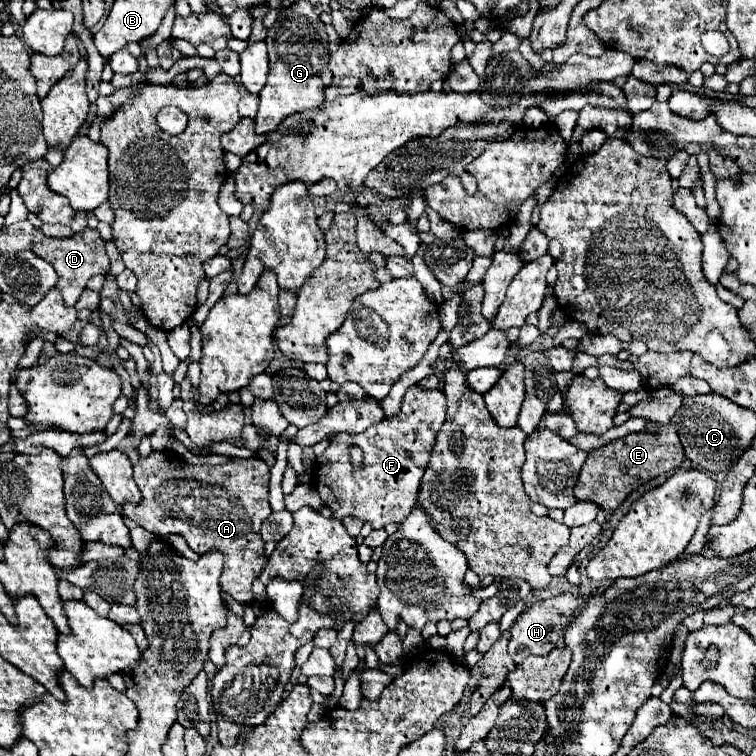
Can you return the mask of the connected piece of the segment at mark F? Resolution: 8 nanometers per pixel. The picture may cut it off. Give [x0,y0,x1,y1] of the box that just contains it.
[312,385,446,529]

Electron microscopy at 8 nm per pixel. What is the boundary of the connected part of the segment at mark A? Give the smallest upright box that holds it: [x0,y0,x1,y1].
[122,451,272,603]

